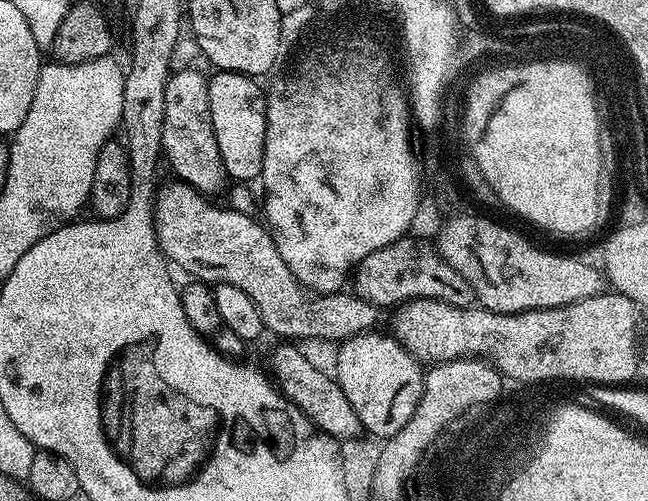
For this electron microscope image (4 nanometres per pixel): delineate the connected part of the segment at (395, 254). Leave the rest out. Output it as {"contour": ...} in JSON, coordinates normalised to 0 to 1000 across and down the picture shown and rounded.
{"contour":[[[628,469],[602,483],[602,491],[590,491],[590,499],[577,499],[577,507],[565,507],[546,537],[548,589],[588,619],[625,607],[628,599],[674,599],[698,615],[730,613],[736,595],[725,563],[719,563],[668,489],[665,495],[654,479],[636,477]]]}

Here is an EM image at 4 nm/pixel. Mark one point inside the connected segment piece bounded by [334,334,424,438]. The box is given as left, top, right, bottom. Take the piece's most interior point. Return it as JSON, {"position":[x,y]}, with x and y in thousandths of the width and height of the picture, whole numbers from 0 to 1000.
{"position":[593,806]}

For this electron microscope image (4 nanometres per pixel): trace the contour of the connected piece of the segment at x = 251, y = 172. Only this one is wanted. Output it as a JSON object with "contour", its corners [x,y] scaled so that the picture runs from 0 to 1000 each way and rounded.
{"contour":[[[329,142],[321,152],[324,188],[324,236],[330,251],[330,275],[336,275],[336,307],[343,307],[346,349],[358,363],[389,363],[400,353],[407,321],[407,285],[410,283],[410,228],[414,204],[410,184],[400,176],[397,162],[372,144]]]}

